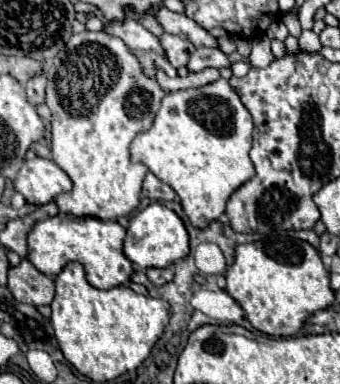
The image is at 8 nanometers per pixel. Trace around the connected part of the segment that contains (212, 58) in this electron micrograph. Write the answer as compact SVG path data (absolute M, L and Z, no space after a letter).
M220 49L196 51L188 61L188 71L202 71L202 69L208 69L208 67L216 67L216 69L230 67L230 61Z

